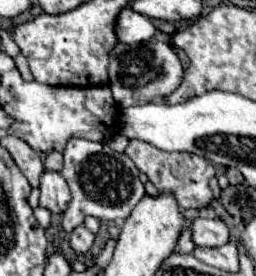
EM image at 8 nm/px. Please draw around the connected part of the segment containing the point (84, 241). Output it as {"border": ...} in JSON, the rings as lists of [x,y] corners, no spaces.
{"border":[[[84,223],[78,225],[70,235],[70,245],[78,253],[86,253],[92,247],[92,243],[94,243],[94,233]]]}

